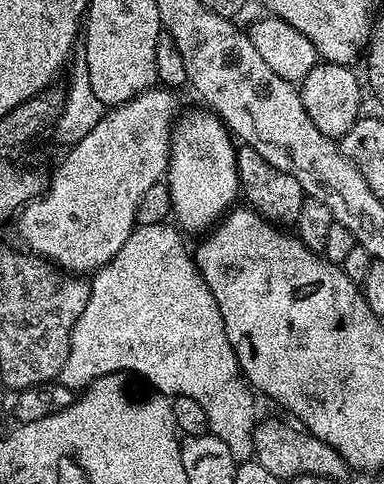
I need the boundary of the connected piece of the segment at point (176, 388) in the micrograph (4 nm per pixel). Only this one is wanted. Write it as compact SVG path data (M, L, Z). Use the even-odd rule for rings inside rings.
M169 221L135 225L120 252L96 271L90 282L88 304L84 304L84 312L72 328L68 360L60 380L70 390L81 392L105 374L127 374L147 378L142 380L167 396L191 397L204 408L209 433L228 444L235 462L248 462L254 457L255 395L238 368L232 344L228 344L216 296L212 296L181 236L179 227Z

